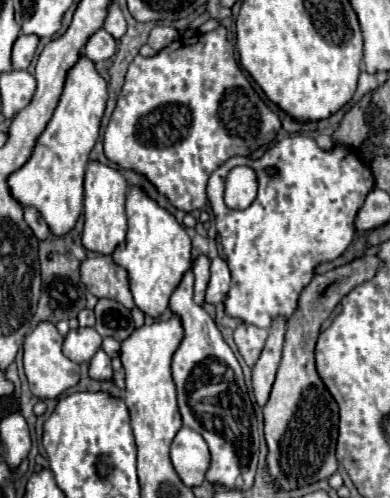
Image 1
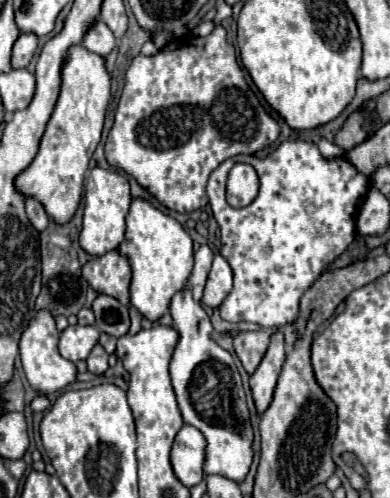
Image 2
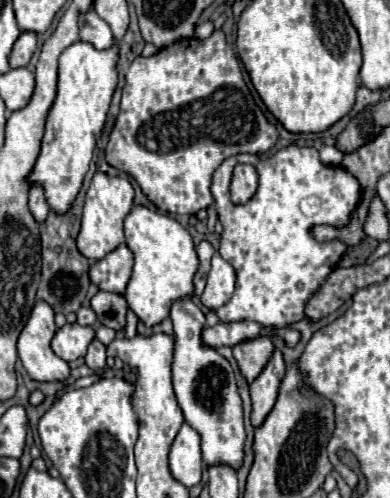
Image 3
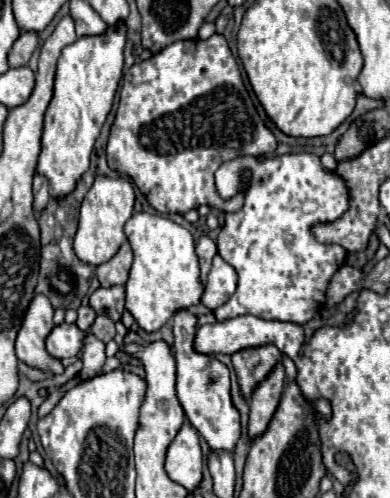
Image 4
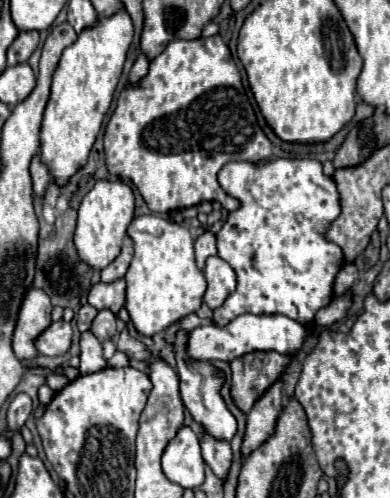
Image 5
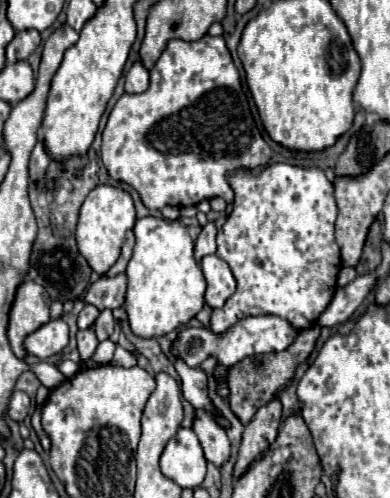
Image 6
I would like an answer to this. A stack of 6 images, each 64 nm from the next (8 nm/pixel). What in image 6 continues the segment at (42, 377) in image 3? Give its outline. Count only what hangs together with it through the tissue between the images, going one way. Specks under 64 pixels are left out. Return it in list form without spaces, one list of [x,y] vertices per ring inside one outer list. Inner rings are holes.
[[[26,280],[20,286],[20,292],[16,294],[16,304],[12,306],[12,320],[8,326],[10,346],[18,358],[26,358],[28,354],[22,346],[24,338],[36,332],[48,320],[50,320],[48,292],[44,292],[44,288],[40,288],[38,284]]]

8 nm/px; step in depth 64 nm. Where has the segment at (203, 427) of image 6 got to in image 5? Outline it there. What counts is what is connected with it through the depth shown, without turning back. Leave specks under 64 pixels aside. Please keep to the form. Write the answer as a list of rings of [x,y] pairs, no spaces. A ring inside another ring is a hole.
[[[204,436],[200,444],[202,444],[202,456],[206,464],[222,482],[226,482],[232,464],[230,444],[220,444],[220,440],[212,440],[212,436]]]

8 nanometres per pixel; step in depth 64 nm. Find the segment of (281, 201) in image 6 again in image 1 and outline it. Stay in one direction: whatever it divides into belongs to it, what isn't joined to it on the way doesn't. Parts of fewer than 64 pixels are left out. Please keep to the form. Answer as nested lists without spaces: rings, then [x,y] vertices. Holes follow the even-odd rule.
[[[288,136],[270,146],[262,158],[232,158],[222,164],[208,180],[208,200],[216,216],[216,228],[222,242],[224,258],[232,272],[232,286],[226,298],[226,312],[238,320],[256,324],[260,328],[270,328],[276,316],[292,316],[296,302],[308,280],[314,276],[314,268],[322,262],[336,260],[352,242],[356,212],[364,204],[364,198],[374,188],[374,176],[370,166],[364,164],[356,148],[338,144],[330,150],[322,150],[308,136]],[[250,166],[258,176],[258,196],[246,210],[230,210],[224,204],[224,182],[232,168]],[[276,166],[278,174],[268,176],[266,168]]]

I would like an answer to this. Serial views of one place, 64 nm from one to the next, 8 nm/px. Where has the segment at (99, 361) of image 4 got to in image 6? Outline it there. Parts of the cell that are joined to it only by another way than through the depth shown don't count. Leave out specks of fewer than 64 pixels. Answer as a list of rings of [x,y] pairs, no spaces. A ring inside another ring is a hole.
[[[88,328],[88,330],[80,330],[76,338],[78,338],[78,352],[80,352],[82,362],[90,362],[96,352],[96,346],[98,346],[96,334]]]

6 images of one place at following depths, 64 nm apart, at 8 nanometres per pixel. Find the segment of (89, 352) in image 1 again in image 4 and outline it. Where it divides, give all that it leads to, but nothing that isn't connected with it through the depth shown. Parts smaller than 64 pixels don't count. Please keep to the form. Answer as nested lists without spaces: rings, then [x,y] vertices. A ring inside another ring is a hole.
[[[60,324],[56,326],[48,340],[46,340],[46,348],[52,356],[56,358],[74,358],[82,352],[82,344],[84,344],[84,338],[88,336],[88,332],[80,330],[76,324]]]

